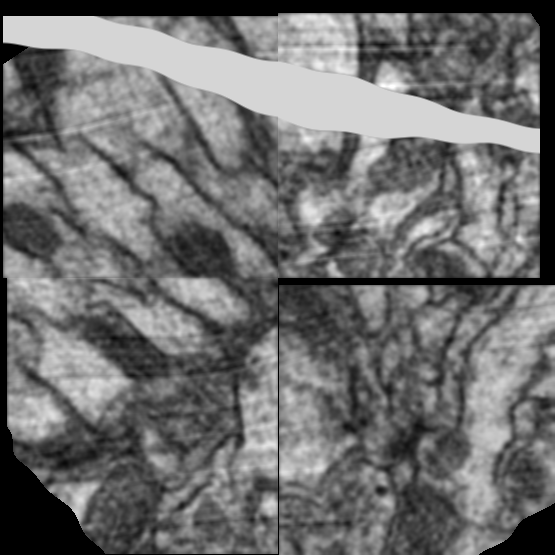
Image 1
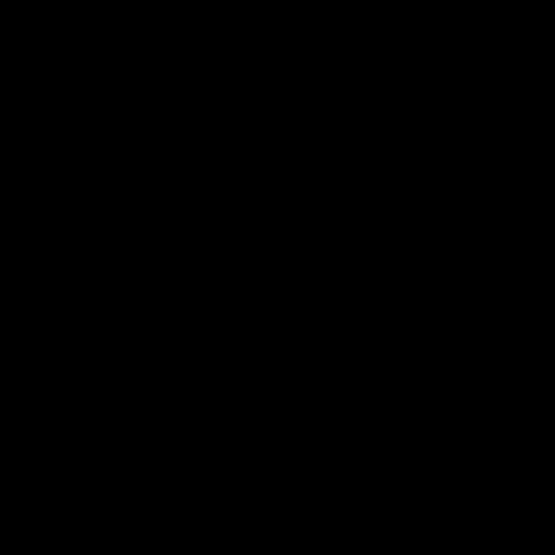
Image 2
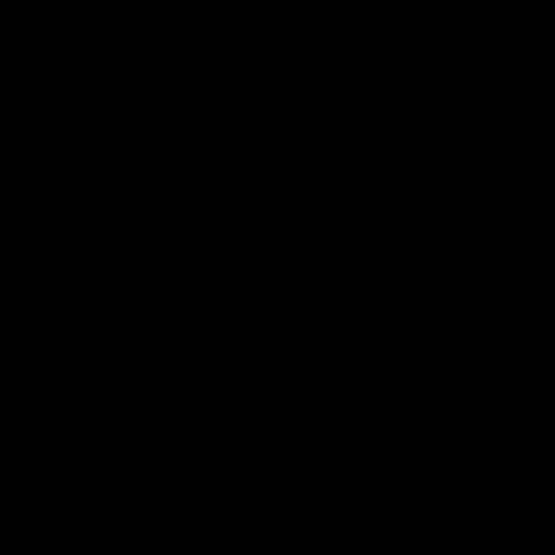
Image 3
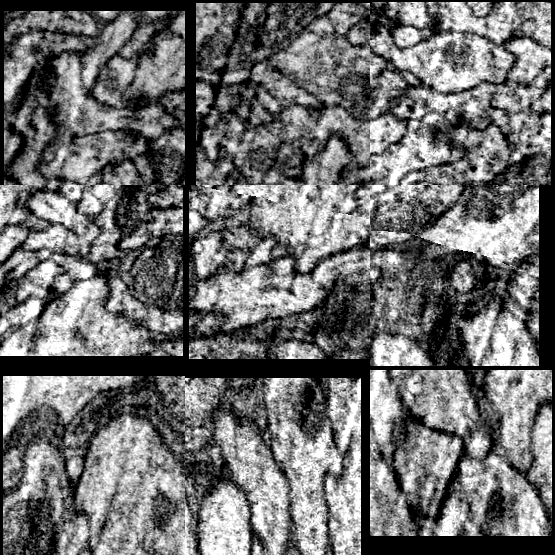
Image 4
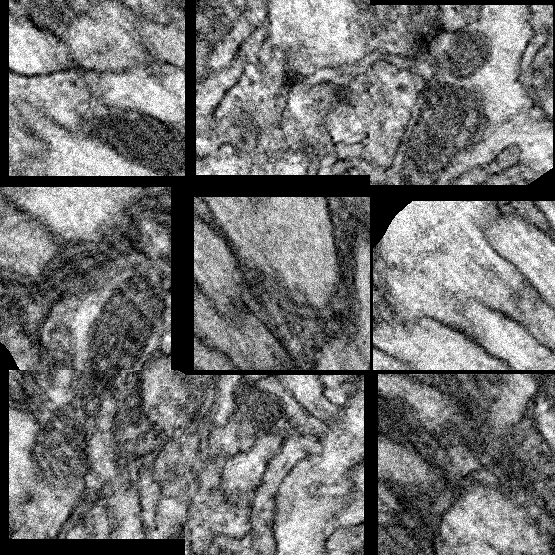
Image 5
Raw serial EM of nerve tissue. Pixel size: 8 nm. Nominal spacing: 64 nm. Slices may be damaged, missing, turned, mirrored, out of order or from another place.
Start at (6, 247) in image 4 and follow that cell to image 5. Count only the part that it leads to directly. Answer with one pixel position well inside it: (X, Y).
(150, 493)

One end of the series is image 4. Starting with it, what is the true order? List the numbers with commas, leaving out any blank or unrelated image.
4, 5, 1

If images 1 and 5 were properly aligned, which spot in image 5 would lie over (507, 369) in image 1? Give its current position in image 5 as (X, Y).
(317, 501)

